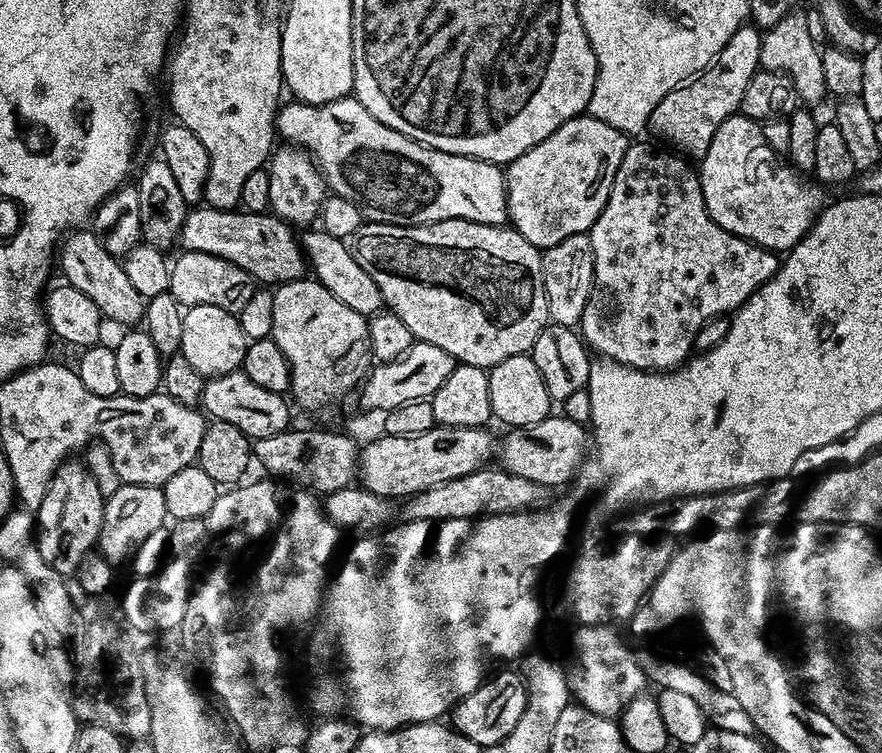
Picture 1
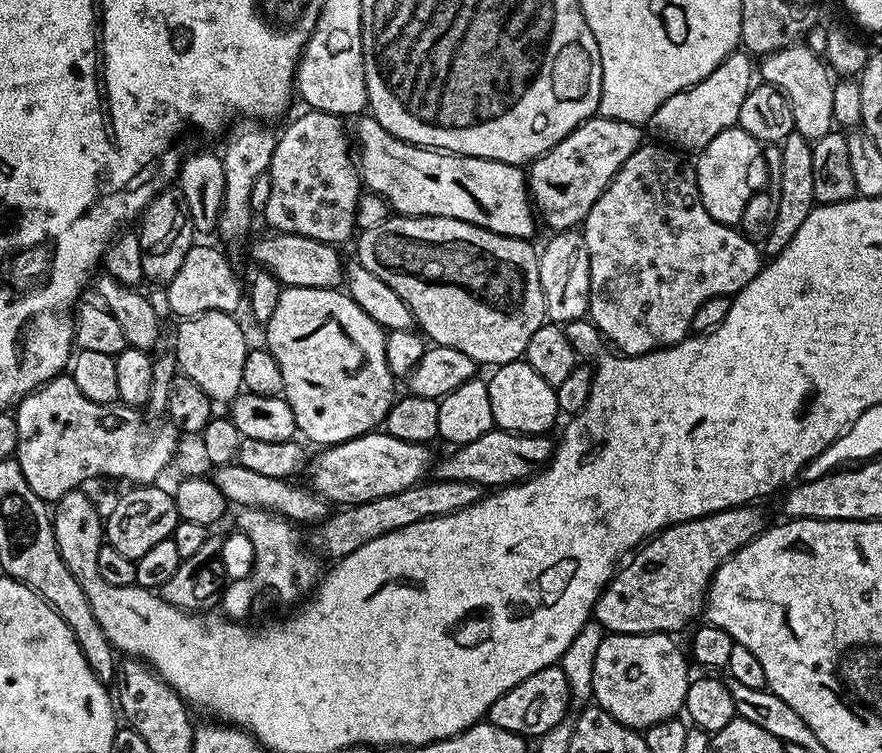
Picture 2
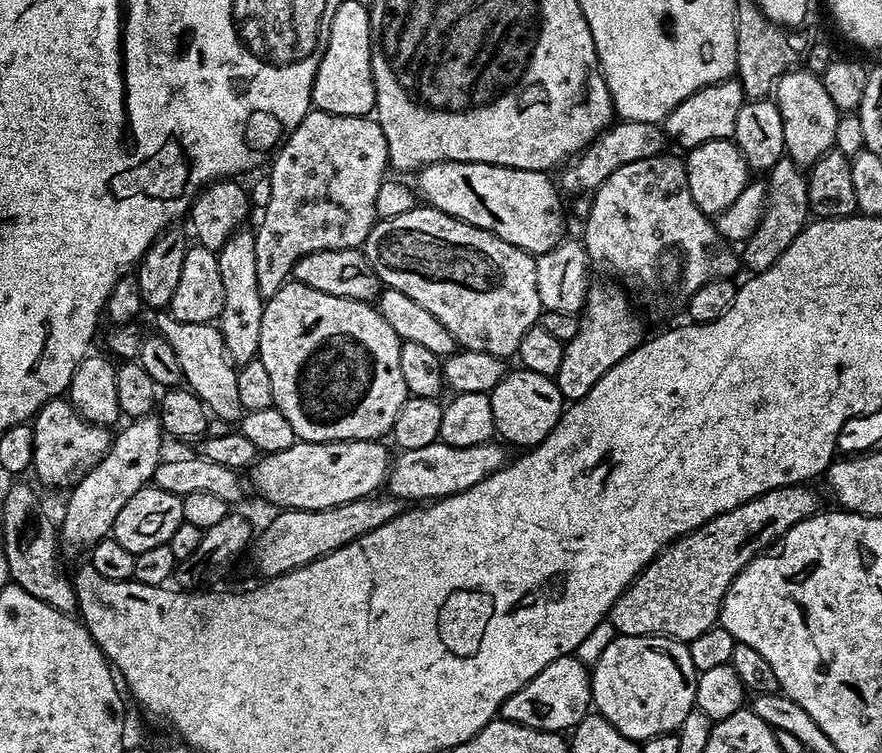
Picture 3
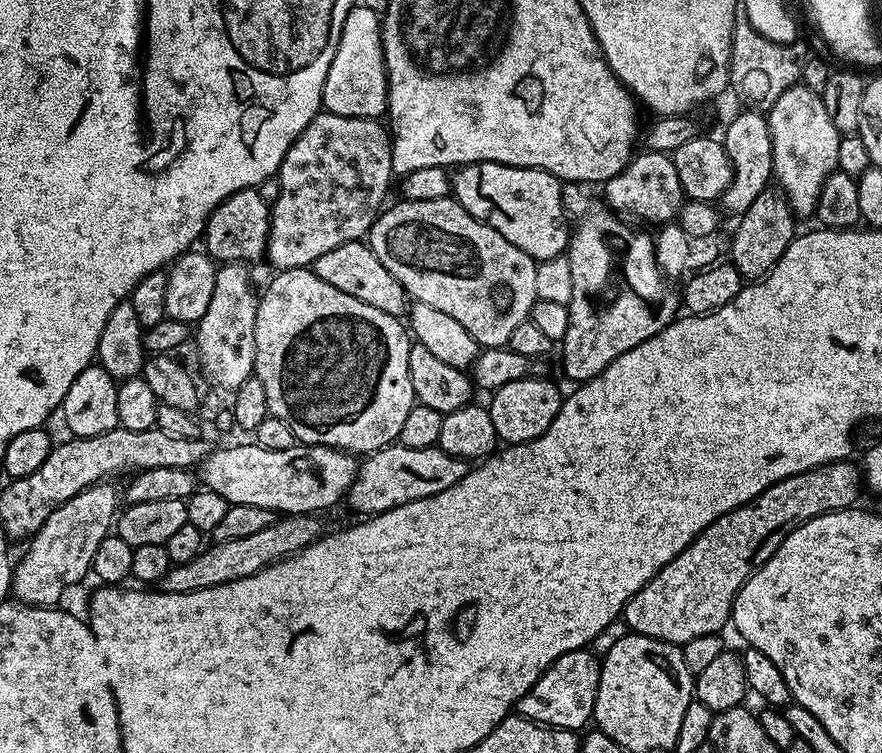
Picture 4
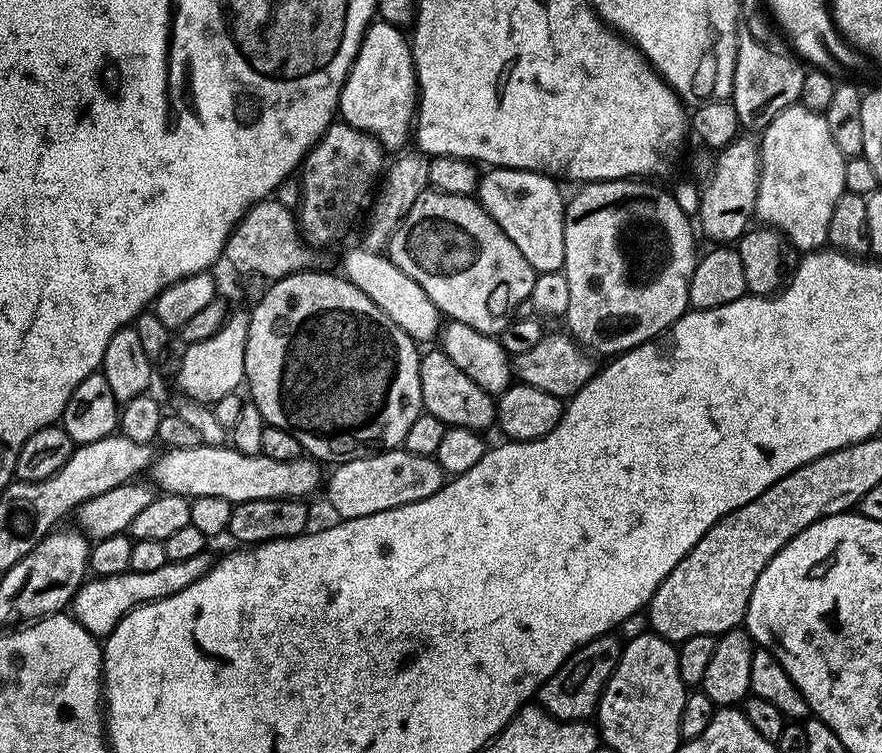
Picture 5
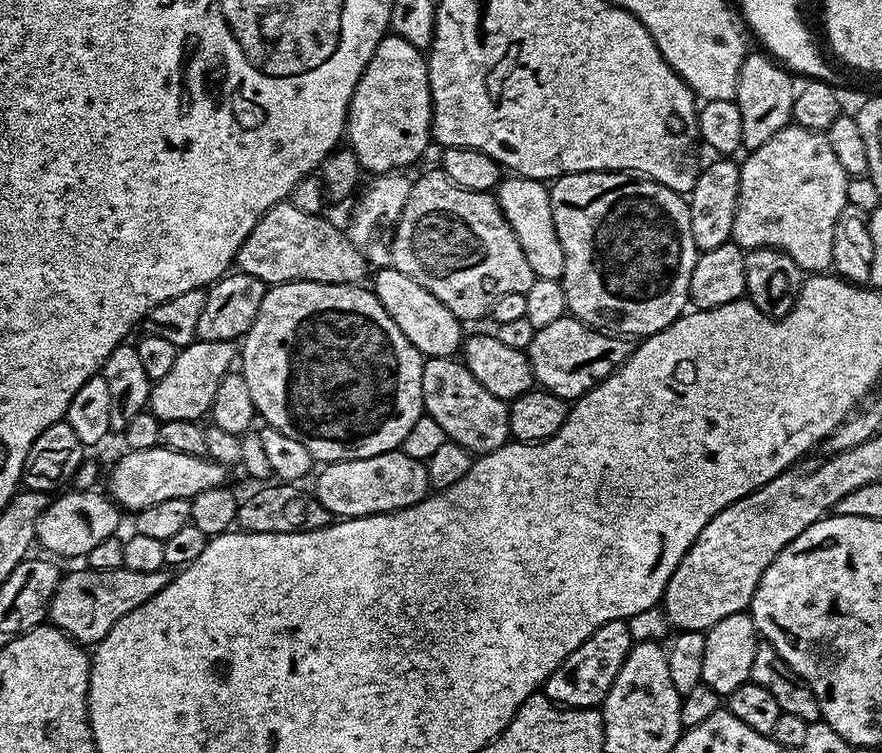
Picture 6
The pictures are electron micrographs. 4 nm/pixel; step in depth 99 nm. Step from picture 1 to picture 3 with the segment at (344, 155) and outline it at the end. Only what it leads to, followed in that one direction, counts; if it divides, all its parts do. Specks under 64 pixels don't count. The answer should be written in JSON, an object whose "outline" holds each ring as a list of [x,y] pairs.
{"outline":[[[461,160],[425,164],[414,180],[419,195],[431,207],[442,210],[470,226],[494,233],[524,252],[539,254],[554,250],[565,239],[562,192],[548,172],[503,168]]]}

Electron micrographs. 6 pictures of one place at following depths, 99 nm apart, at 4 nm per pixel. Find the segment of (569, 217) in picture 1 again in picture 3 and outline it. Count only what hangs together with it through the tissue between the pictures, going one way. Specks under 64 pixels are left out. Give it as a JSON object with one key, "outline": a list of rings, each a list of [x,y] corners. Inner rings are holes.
{"outline":[[[620,120],[604,129],[583,152],[571,157],[563,165],[558,184],[565,193],[568,192],[588,192],[600,187],[600,184],[618,166],[626,162],[638,162],[638,158],[650,158],[651,156],[661,155],[665,151],[666,137],[663,127],[660,124],[650,122],[634,122],[633,120]],[[568,191],[568,192],[567,192]]]}

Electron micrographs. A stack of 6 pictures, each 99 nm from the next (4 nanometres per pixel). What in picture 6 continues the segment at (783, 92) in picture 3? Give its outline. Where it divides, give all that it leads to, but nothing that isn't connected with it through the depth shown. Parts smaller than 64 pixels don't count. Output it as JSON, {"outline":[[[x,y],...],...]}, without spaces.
{"outline":[[[793,122],[788,127],[778,130],[766,146],[758,146],[747,153],[748,157],[740,164],[740,185],[738,186],[738,198],[736,199],[736,213],[734,214],[734,226],[732,227],[731,243],[737,244],[742,249],[749,248],[777,248],[779,252],[790,254],[790,258],[796,263],[797,268],[804,274],[824,274],[832,267],[832,247],[834,246],[834,226],[842,214],[842,210],[848,205],[847,184],[850,177],[846,170],[842,170],[842,165],[838,163],[838,158],[834,155],[834,150],[830,150],[830,142],[824,132],[811,132],[808,128],[801,128],[799,124]]]}

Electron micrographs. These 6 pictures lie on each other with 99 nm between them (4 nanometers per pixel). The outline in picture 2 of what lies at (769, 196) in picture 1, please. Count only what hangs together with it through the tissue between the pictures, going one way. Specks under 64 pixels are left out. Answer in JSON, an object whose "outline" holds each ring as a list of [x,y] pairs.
{"outline":[[[739,126],[722,130],[710,146],[695,157],[696,181],[702,198],[702,206],[718,222],[729,226],[739,225],[742,214],[746,210],[746,202],[750,202],[754,185],[752,179],[758,172],[758,161],[762,156],[762,148],[757,140]]]}

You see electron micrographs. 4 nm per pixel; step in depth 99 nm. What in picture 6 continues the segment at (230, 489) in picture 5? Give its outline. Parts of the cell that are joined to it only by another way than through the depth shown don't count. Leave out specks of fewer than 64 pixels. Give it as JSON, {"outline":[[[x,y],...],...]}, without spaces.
{"outline":[[[157,446],[150,450],[125,451],[125,456],[112,468],[108,476],[107,495],[111,496],[121,509],[135,514],[154,506],[154,502],[166,502],[166,498],[186,498],[202,494],[202,490],[219,488],[225,483],[225,465],[209,460],[207,456],[178,454],[174,450]]]}

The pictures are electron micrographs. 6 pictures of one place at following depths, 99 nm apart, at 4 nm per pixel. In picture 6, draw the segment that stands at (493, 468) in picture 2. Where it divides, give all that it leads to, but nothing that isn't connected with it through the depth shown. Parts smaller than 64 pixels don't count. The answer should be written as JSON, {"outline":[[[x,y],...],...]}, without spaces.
{"outline":[[[399,450],[378,454],[374,458],[358,458],[357,460],[334,460],[323,465],[324,468],[315,473],[316,500],[336,518],[351,518],[354,516],[377,516],[383,512],[397,512],[406,506],[414,506],[430,492],[428,466],[425,461],[410,458]]]}

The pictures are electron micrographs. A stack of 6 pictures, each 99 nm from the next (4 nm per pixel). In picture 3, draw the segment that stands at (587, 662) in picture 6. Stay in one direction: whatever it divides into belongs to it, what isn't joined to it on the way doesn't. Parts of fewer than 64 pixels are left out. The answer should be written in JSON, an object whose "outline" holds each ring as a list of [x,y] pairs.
{"outline":[[[570,655],[550,662],[550,666],[546,666],[546,670],[530,678],[530,682],[522,686],[522,690],[510,694],[510,698],[501,702],[499,715],[527,728],[564,734],[576,728],[578,722],[582,722],[582,718],[589,715],[592,707],[592,678],[589,665],[577,660],[575,655]]]}

